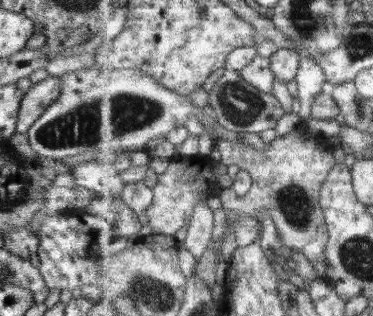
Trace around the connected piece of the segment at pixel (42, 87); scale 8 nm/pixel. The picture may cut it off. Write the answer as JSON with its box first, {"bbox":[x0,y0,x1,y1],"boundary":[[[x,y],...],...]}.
{"bbox":[16,75,61,133],"boundary":[[[53,75],[33,83],[24,94],[16,123],[17,133],[27,133],[43,111],[60,96],[61,78]]]}

